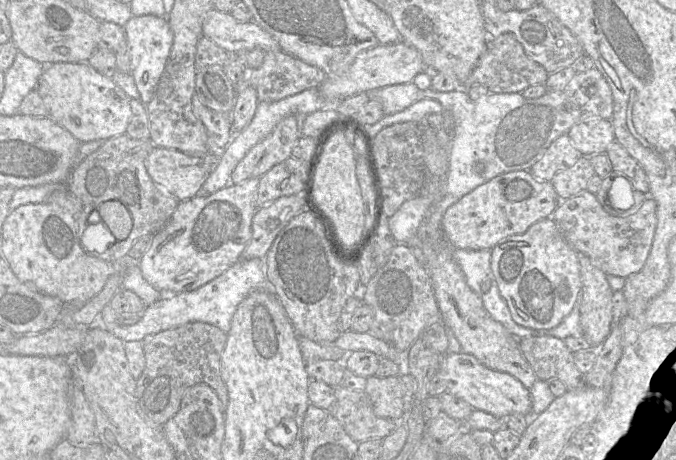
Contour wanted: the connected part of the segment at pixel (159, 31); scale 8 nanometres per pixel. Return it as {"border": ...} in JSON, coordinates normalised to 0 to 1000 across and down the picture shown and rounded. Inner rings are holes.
{"border":[[[228,33],[195,35],[182,57],[194,128],[194,163],[207,204],[207,220],[217,228],[229,200],[244,150],[254,98],[256,70],[246,37]]]}

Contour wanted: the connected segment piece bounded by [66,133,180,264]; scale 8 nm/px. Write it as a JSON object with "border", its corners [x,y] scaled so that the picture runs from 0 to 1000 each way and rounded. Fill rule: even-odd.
{"border":[[[186,289],[155,304],[136,335],[112,359],[99,393],[98,409],[115,430],[121,454],[111,472],[117,522],[130,491],[130,472],[149,443],[161,435],[180,441],[192,461],[197,478],[195,502],[180,524],[172,524],[152,548],[130,548],[161,574],[183,561],[200,524],[216,511],[228,513],[250,480],[265,446],[265,437],[235,409],[220,383],[214,350],[229,315],[219,304],[201,304]]]}

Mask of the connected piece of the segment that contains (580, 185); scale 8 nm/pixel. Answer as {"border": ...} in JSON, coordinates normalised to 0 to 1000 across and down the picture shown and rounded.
{"border":[[[861,339],[846,363],[827,374],[815,398],[833,437],[868,415],[870,396],[879,380],[874,343]]]}

